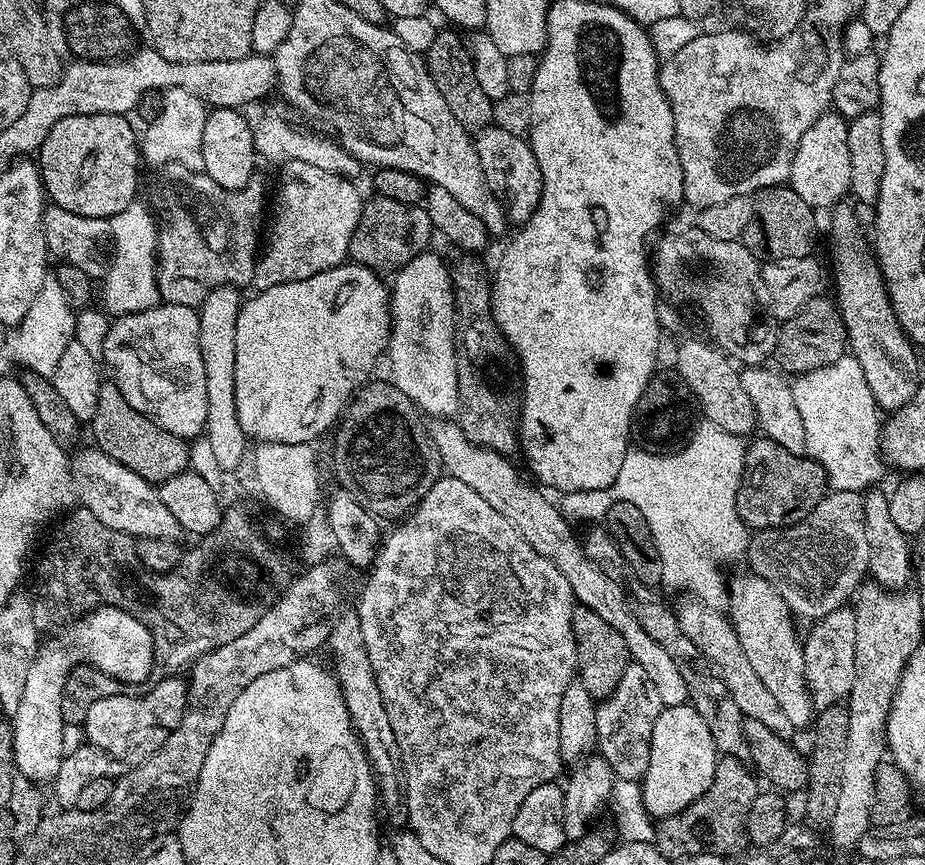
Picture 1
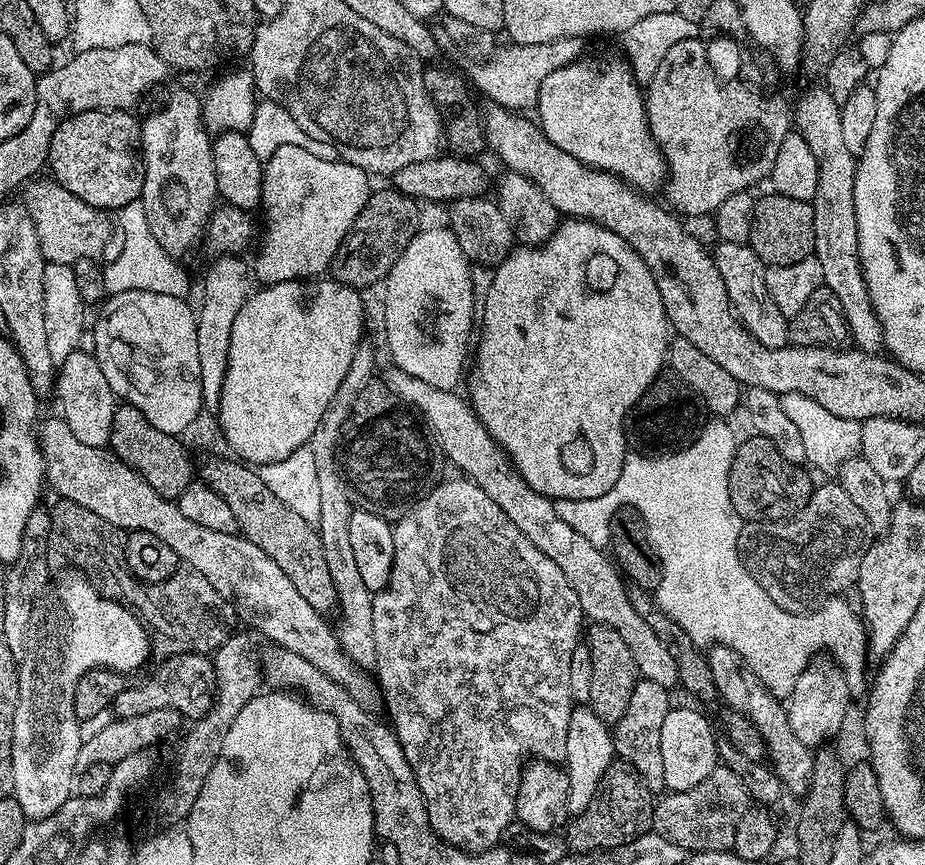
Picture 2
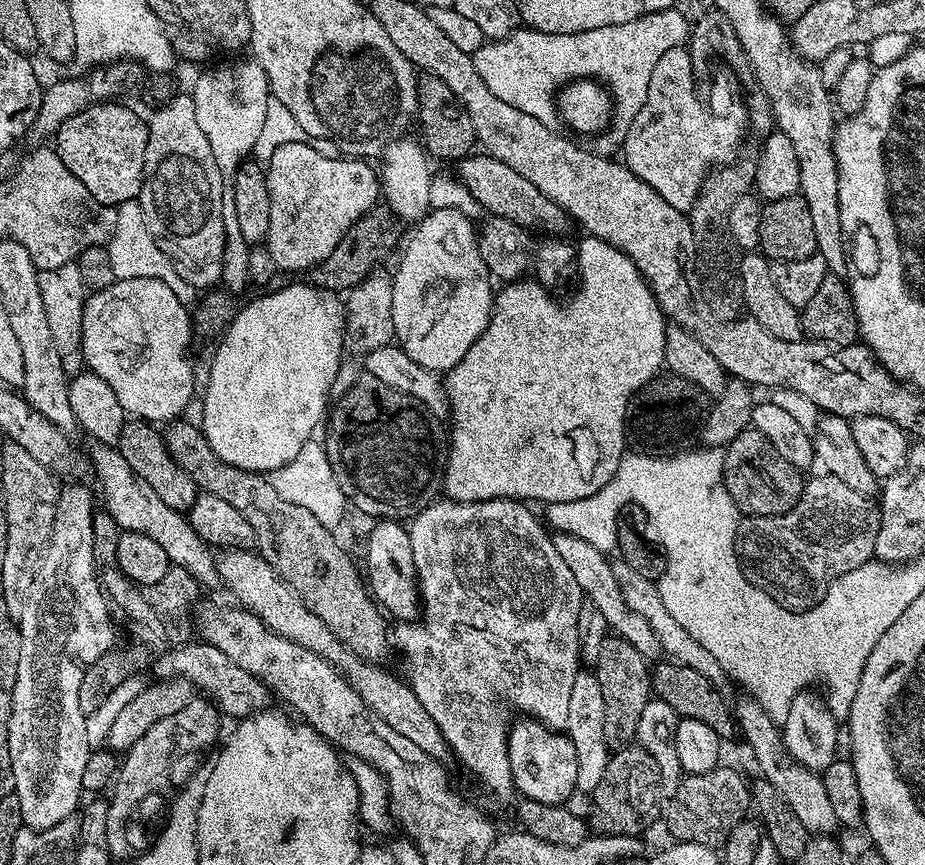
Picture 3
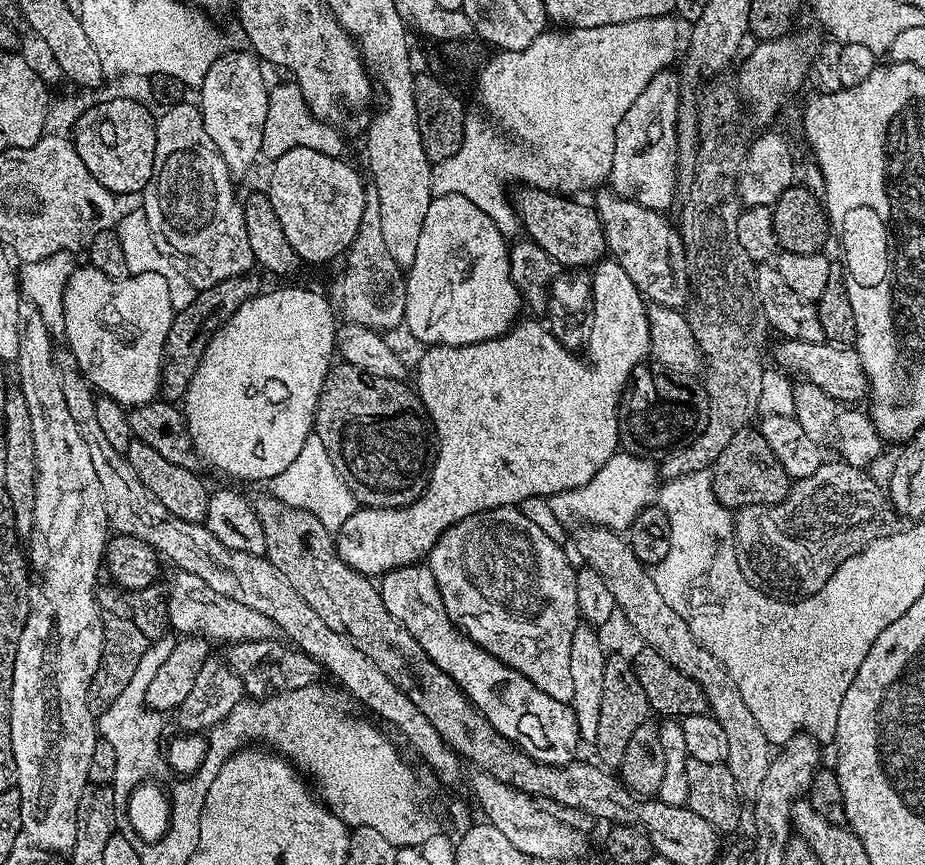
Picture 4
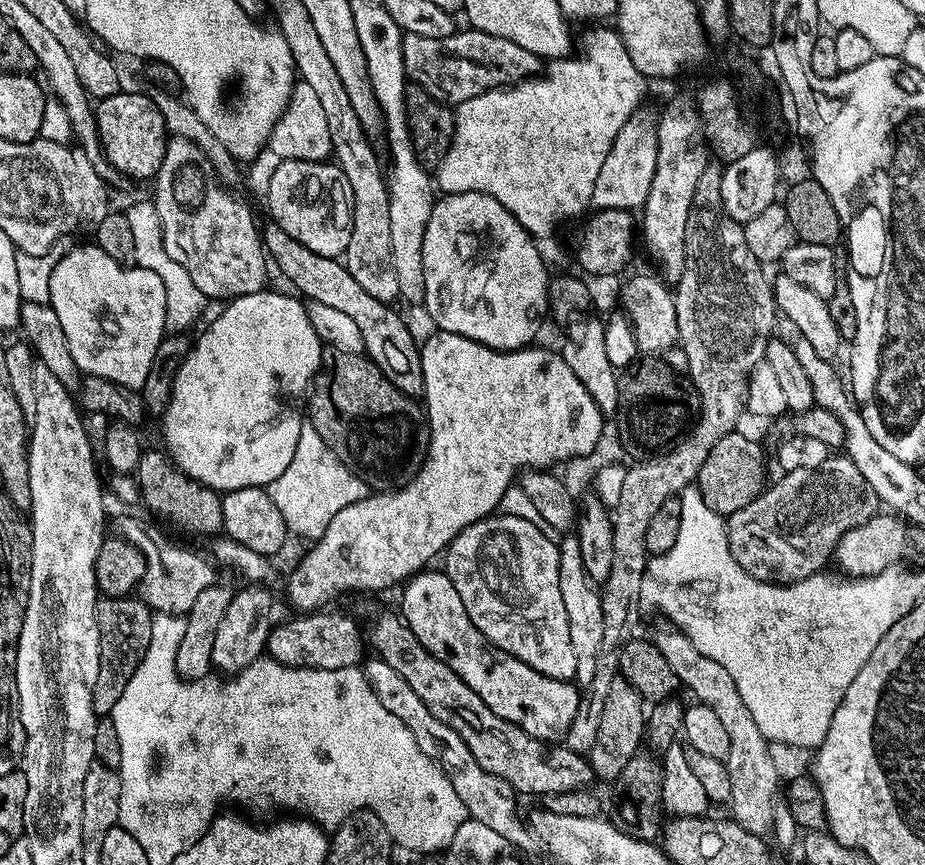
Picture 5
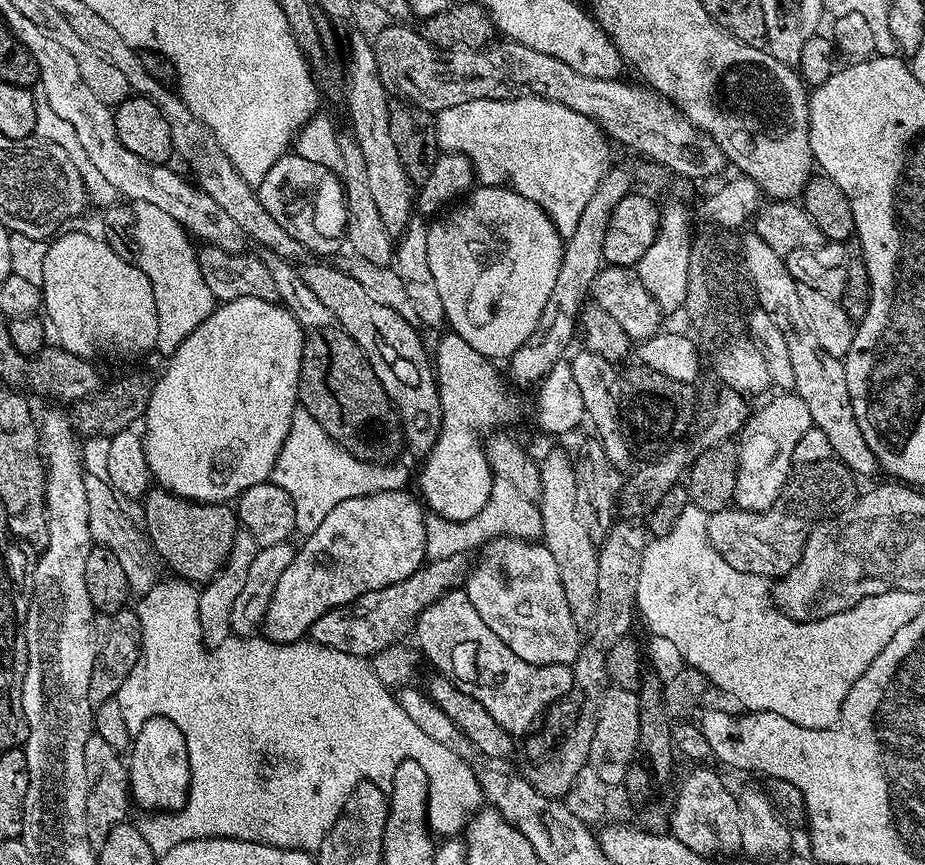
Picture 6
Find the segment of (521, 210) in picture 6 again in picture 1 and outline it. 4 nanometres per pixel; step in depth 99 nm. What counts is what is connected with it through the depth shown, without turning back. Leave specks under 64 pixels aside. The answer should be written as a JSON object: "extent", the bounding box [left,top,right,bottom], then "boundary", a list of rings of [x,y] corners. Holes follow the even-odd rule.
{"extent":[386,250,460,418],"boundary":[[[425,250],[415,256],[406,267],[395,273],[393,280],[396,281],[391,281],[392,333],[388,335],[386,364],[388,360],[388,368],[392,371],[391,383],[402,390],[406,398],[413,400],[425,417],[452,418],[460,410],[456,365],[456,294],[452,291],[452,269],[449,261],[444,261],[438,253],[432,251]]]}

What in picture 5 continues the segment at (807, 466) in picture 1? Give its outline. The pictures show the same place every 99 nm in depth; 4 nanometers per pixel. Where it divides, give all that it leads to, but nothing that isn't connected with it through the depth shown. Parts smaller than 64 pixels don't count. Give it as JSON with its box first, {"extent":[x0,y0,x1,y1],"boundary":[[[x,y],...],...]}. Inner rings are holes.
{"extent":[694,430,766,518],"boundary":[[[737,430],[726,434],[726,438],[721,438],[714,445],[714,450],[710,450],[706,462],[702,462],[702,470],[698,470],[694,481],[694,486],[702,494],[702,502],[706,502],[706,506],[710,506],[710,510],[714,510],[725,518],[734,515],[738,510],[742,510],[742,506],[750,506],[750,502],[754,502],[754,498],[758,498],[766,487],[764,452],[750,437],[743,436],[742,432]]]}

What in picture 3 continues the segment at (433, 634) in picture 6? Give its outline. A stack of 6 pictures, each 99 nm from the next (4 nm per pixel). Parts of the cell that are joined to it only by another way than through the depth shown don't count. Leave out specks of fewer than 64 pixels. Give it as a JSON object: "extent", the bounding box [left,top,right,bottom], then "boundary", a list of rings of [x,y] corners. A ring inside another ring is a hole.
{"extent":[364,519,578,805],"boundary":[[[377,519],[376,524],[368,532],[368,545],[364,548],[364,564],[368,567],[366,572],[366,587],[373,600],[389,617],[397,616],[397,621],[412,622],[421,615],[422,605],[420,602],[420,586],[416,582],[414,570],[413,551],[410,550],[410,538],[407,527],[395,520]],[[518,720],[508,733],[508,757],[515,791],[521,792],[519,795],[523,799],[536,804],[567,805],[578,782],[578,756],[574,754],[574,742],[570,742],[567,734],[548,728],[538,720]]]}

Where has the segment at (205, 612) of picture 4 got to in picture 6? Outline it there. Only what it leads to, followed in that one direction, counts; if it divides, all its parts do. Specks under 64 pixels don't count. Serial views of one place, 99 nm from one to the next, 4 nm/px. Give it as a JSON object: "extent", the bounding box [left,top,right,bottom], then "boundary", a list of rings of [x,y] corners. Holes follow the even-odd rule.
{"extent":[84,475,162,594],"boundary":[[[85,475],[84,482],[90,506],[90,534],[93,545],[110,550],[114,554],[114,558],[118,558],[118,562],[126,574],[128,587],[133,593],[143,594],[150,591],[161,579],[162,573],[156,569],[157,557],[152,551],[152,545],[148,543],[147,535],[142,531],[141,525],[137,521],[135,524],[120,509],[121,501],[103,475]]]}

